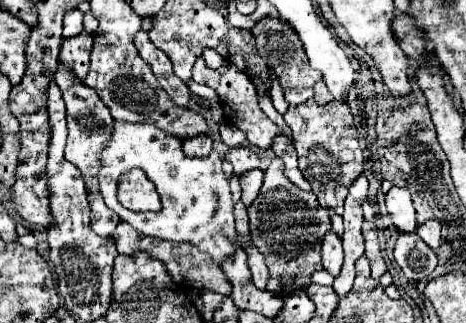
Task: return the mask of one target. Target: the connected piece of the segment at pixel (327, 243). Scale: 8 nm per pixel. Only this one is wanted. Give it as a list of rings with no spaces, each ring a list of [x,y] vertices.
[[[328,231],[328,235],[324,235],[324,239],[322,239],[322,265],[334,277],[340,273],[340,267],[342,267],[342,243],[340,243],[340,237],[334,231]]]

